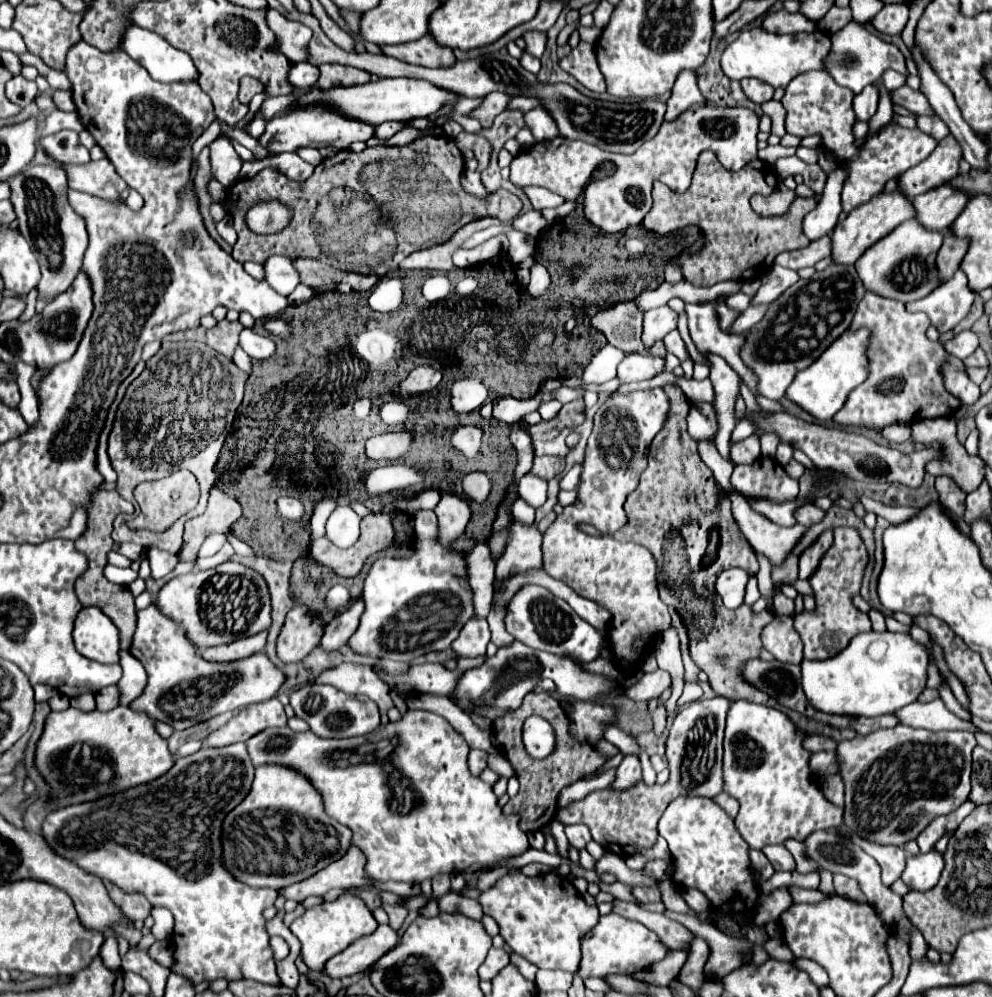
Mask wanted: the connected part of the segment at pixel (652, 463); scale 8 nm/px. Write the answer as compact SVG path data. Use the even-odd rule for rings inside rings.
M664 385L664 393L670 399L668 419L662 431L654 437L648 451L648 467L640 477L640 485L628 495L624 511L628 523L614 533L618 541L640 543L652 551L660 567L660 597L666 605L680 611L690 633L690 655L696 665L708 673L712 689L730 699L748 699L774 707L774 701L766 701L764 695L748 685L740 677L740 669L746 659L758 657L762 649L760 633L772 615L752 615L752 611L730 611L720 599L700 599L698 567L706 547L706 533L716 525L718 511L724 507L724 499L716 495L716 483L710 467L700 459L696 441L686 433L686 413L690 401L676 389L676 385ZM688 497L690 501L684 501Z

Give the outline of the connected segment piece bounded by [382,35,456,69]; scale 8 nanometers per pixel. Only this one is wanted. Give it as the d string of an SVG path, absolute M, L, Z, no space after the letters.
M424 35L420 41L404 43L404 45L386 45L382 51L390 57L396 57L404 63L420 65L420 67L452 67L456 63L456 57L452 49L436 45L436 41L430 35Z

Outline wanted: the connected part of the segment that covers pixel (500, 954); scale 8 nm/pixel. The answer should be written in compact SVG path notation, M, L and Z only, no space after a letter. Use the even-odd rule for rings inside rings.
M492 947L492 949L488 951L486 961L484 961L484 963L480 965L480 969L478 969L480 979L482 979L482 981L492 981L492 977L494 977L502 967L506 967L508 963L510 963L508 951L506 951L506 949L496 949L496 947Z

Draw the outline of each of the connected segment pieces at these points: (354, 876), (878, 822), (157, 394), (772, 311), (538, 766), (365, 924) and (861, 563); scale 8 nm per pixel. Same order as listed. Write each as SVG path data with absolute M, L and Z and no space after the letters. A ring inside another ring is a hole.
M352 845L348 853L344 853L344 857L324 867L320 873L312 877L296 885L290 885L288 889L280 889L278 895L302 903L310 895L324 895L336 887L364 887L370 881L370 877L364 873L364 863L366 857L358 847Z
M896 725L892 729L878 729L866 737L854 737L852 741L838 743L836 763L838 775L844 781L844 823L850 831L862 839L884 843L884 845L904 845L920 835L928 823L940 815L948 815L958 809L970 793L970 773L972 773L972 749L976 739L966 731L926 731L908 725Z
M166 343L152 361L148 361L144 373L128 387L124 401L118 407L114 429L108 439L108 455L116 473L120 473L124 489L116 489L126 501L132 501L132 491L142 481L164 479L172 471L188 469L200 481L200 503L186 517L180 517L174 527L164 533L132 531L128 529L128 515L114 519L112 539L116 543L138 543L142 547L156 545L168 553L178 553L182 547L184 523L190 517L204 513L208 491L216 481L214 465L218 461L224 439L232 427L238 405L244 397L246 373L236 363L204 343Z
M830 265L814 273L814 291L812 279L800 279L772 301L764 319L748 329L740 349L744 365L758 377L758 393L768 399L782 399L796 371L814 363L816 357L848 329L864 293L862 281L852 265Z
M546 691L528 693L524 697L524 703L516 711L510 711L504 717L498 717L492 727L494 727L496 741L500 741L502 753L512 763L512 767L516 771L516 777L520 781L520 791L518 791L518 795L514 795L504 805L504 813L508 813L508 815L510 813L520 813L520 817L522 817L520 819L520 829L526 831L526 833L528 831L540 831L540 829L550 825L550 821L554 819L558 809L558 795L562 787L582 779L584 775L594 773L600 765L604 765L602 757L588 743L574 741L574 737L570 735L570 719L568 719L568 715L560 707L560 701L554 695L546 693ZM528 715L544 715L544 719L556 731L556 751L550 757L542 759L542 761L528 757L528 753L524 751L524 745L520 741L520 731L522 731L522 725L524 725Z
M346 893L340 899L332 903L322 903L316 907L306 909L304 915L296 917L290 925L290 931L298 937L302 943L302 959L312 971L322 971L324 963L334 957L336 953L344 951L348 945L352 945L356 939L366 937L376 931L376 919L372 917L372 911L366 907L366 903L356 897L354 893Z
M838 527L834 529L834 543L820 559L816 573L808 579L814 591L816 609L794 615L794 629L804 645L803 657L806 659L828 659L840 653L854 635L870 631L870 617L860 613L852 605L852 597L860 593L864 571L870 563L866 545L854 527Z

